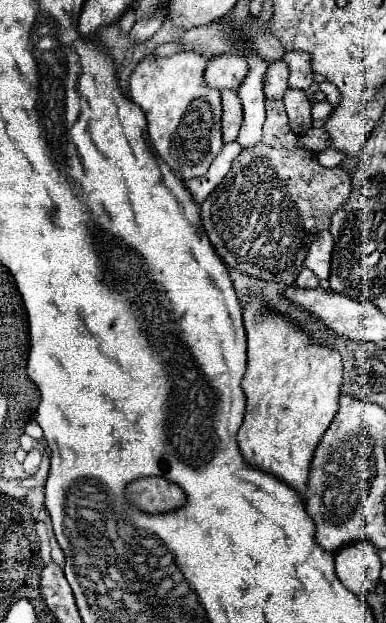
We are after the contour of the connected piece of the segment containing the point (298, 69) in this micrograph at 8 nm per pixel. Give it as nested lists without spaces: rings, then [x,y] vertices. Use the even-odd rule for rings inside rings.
[[[289,51],[285,53],[285,63],[289,65],[289,87],[293,89],[309,89],[315,81],[311,71],[311,57],[305,51]]]

